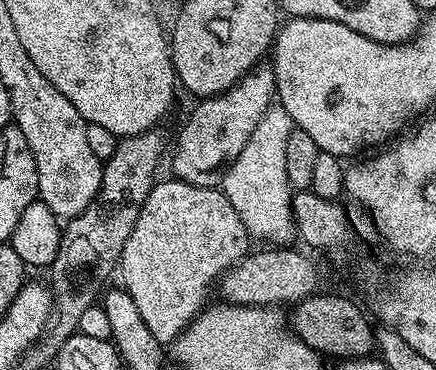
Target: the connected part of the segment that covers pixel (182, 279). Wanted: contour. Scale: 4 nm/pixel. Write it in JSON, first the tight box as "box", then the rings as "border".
{"box":[120,178,252,346],"border":[[[177,178],[169,179],[159,179],[148,194],[144,210],[140,210],[140,218],[136,218],[136,226],[132,226],[128,242],[124,242],[120,265],[121,287],[132,294],[132,302],[136,302],[140,309],[144,326],[148,326],[152,338],[164,346],[173,345],[179,334],[204,311],[210,288],[212,292],[220,277],[239,264],[252,248],[250,231],[244,226],[240,214],[236,214],[236,206],[228,202],[225,192],[218,188],[192,186]]]}

